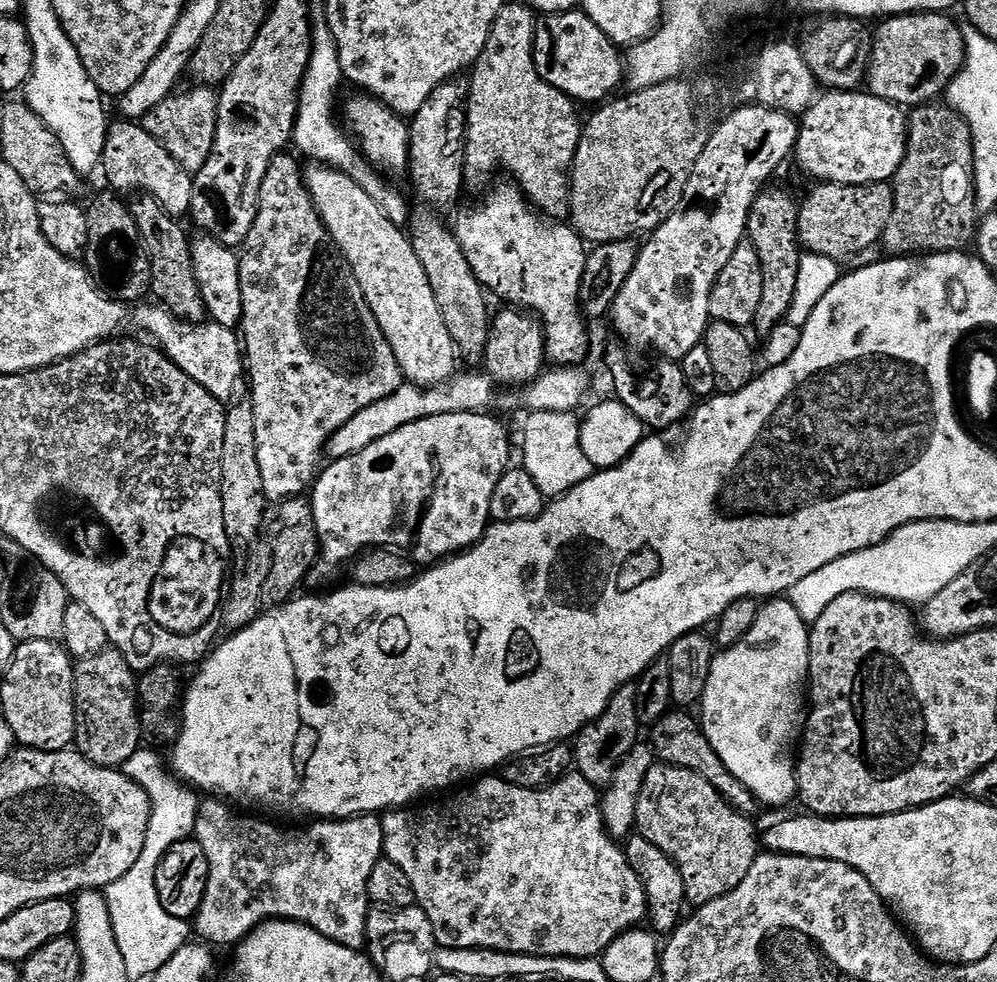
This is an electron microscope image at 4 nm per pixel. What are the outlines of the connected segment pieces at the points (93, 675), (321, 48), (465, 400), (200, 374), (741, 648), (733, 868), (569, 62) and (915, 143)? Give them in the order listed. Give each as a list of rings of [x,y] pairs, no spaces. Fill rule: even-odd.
[[[106,647],[98,654],[74,664],[76,687],[75,747],[92,764],[119,769],[142,748],[137,673],[117,648]]]
[[[317,23],[312,30],[312,57],[300,87],[300,105],[294,133],[295,147],[300,147],[309,156],[307,158],[309,161],[337,168],[339,172],[354,178],[354,182],[358,182],[358,186],[362,186],[362,190],[366,190],[366,194],[370,194],[370,198],[374,198],[374,202],[382,206],[390,222],[401,226],[407,225],[410,220],[410,207],[408,208],[407,202],[384,181],[387,179],[364,159],[353,137],[345,131],[338,119],[336,95],[340,92],[340,84],[344,83],[344,71],[338,58],[338,46],[334,42],[334,34],[328,29],[327,23]]]
[[[484,370],[464,371],[453,376],[448,383],[439,384],[436,388],[419,388],[416,384],[401,383],[399,390],[390,394],[390,398],[382,398],[382,402],[374,402],[374,406],[366,406],[366,410],[362,410],[350,422],[346,422],[346,426],[339,428],[328,439],[327,455],[332,460],[341,460],[350,454],[358,454],[366,450],[366,446],[374,446],[378,438],[386,438],[386,434],[394,434],[394,430],[402,426],[410,426],[410,422],[418,422],[422,418],[491,409],[490,406],[495,402],[498,391],[496,381]]]
[[[141,303],[131,309],[133,326],[138,331],[145,332],[140,334],[155,341],[160,351],[165,352],[187,376],[194,378],[194,382],[198,382],[206,391],[214,394],[214,398],[221,402],[231,401],[236,387],[246,380],[246,357],[241,337],[233,329],[221,324],[191,324],[187,320],[180,320],[159,303],[148,303]]]
[[[772,598],[761,607],[750,634],[734,646],[717,651],[710,666],[706,694],[698,705],[698,716],[710,746],[722,758],[726,770],[746,786],[761,805],[780,808],[797,799],[796,761],[806,723],[809,625],[798,614],[791,599]]]
[[[657,762],[646,774],[638,798],[635,831],[646,842],[654,842],[678,866],[684,883],[684,899],[699,906],[730,894],[754,866],[762,851],[758,828],[749,817],[725,800],[702,774]]]
[[[582,10],[548,14],[536,25],[534,66],[538,74],[581,105],[599,105],[621,91],[626,60],[620,52],[617,44]]]
[[[929,102],[919,105],[908,116],[908,145],[906,154],[902,158],[902,166],[898,166],[896,175],[891,181],[892,193],[894,194],[894,214],[884,231],[883,247],[888,247],[892,254],[931,254],[934,252],[959,252],[967,249],[976,239],[978,231],[978,209],[976,206],[976,179],[972,176],[974,166],[974,150],[972,149],[972,135],[970,126],[962,116],[959,116],[953,108],[949,108],[944,102]]]

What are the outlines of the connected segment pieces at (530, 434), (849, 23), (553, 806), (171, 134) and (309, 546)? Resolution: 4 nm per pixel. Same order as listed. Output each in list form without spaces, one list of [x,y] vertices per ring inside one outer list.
[[[538,411],[526,416],[522,466],[546,498],[559,498],[595,472],[581,446],[580,420],[573,412]]]
[[[838,15],[821,20],[824,21],[813,32],[806,33],[804,41],[798,44],[802,58],[806,58],[806,66],[810,66],[810,74],[814,74],[817,85],[828,90],[851,92],[859,89],[865,83],[872,57],[873,33],[869,25],[862,20]]]
[[[573,770],[554,786],[543,788],[542,790],[522,790],[522,786],[514,786],[496,774],[485,775],[483,778],[477,779],[473,784],[476,784],[473,788],[465,787],[463,790],[460,790],[465,790],[465,792],[460,792],[457,796],[452,796],[449,800],[442,801],[440,809],[420,808],[417,812],[408,812],[412,810],[389,810],[383,813],[382,816],[382,823],[384,826],[384,856],[390,862],[394,862],[394,866],[398,866],[402,869],[406,874],[406,879],[410,881],[410,886],[414,886],[417,905],[424,911],[426,918],[430,918],[430,922],[434,926],[434,938],[439,947],[457,948],[458,950],[474,950],[475,948],[481,948],[482,950],[494,950],[495,952],[510,956],[526,956],[529,958],[543,958],[545,960],[582,960],[588,962],[593,959],[591,956],[596,956],[596,958],[603,957],[604,952],[610,946],[610,942],[614,942],[614,940],[624,932],[630,931],[631,928],[641,927],[641,925],[645,923],[648,914],[648,903],[646,902],[646,894],[642,890],[642,882],[638,878],[638,874],[634,874],[634,870],[630,866],[628,856],[624,852],[623,847],[621,847],[617,841],[613,840],[604,828],[604,819],[600,813],[601,793],[593,784],[586,782],[586,778],[583,774]]]
[[[191,86],[183,92],[177,90],[172,95],[167,96],[150,114],[146,114],[142,121],[142,126],[182,166],[190,173],[195,174],[206,166],[206,158],[210,158],[210,150],[214,150],[214,136],[218,126],[218,102],[216,101],[218,92],[212,86]]]
[[[304,498],[273,503],[264,513],[264,539],[272,551],[272,561],[270,574],[266,574],[266,582],[262,586],[262,602],[265,609],[271,610],[288,603],[297,595],[296,587],[305,583],[318,559],[320,539],[311,503]]]

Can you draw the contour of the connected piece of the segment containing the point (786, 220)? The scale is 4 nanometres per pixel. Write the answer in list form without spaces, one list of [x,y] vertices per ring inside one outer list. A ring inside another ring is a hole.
[[[765,187],[758,193],[750,206],[748,215],[747,239],[758,250],[760,269],[762,270],[762,298],[758,302],[758,314],[754,328],[766,338],[779,324],[785,323],[791,302],[794,301],[794,290],[797,289],[798,270],[802,255],[802,245],[798,234],[800,204],[784,188]]]

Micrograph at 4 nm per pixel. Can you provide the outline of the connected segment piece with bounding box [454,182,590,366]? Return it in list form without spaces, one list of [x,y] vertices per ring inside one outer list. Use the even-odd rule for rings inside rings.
[[[500,184],[485,200],[477,202],[473,208],[464,208],[456,216],[454,231],[470,270],[478,278],[480,285],[493,297],[508,300],[509,305],[519,306],[540,317],[546,338],[547,359],[556,366],[580,366],[588,356],[588,327],[580,306],[582,274],[586,270],[589,249],[576,229],[564,222],[553,222],[545,218],[528,203],[519,184]]]

